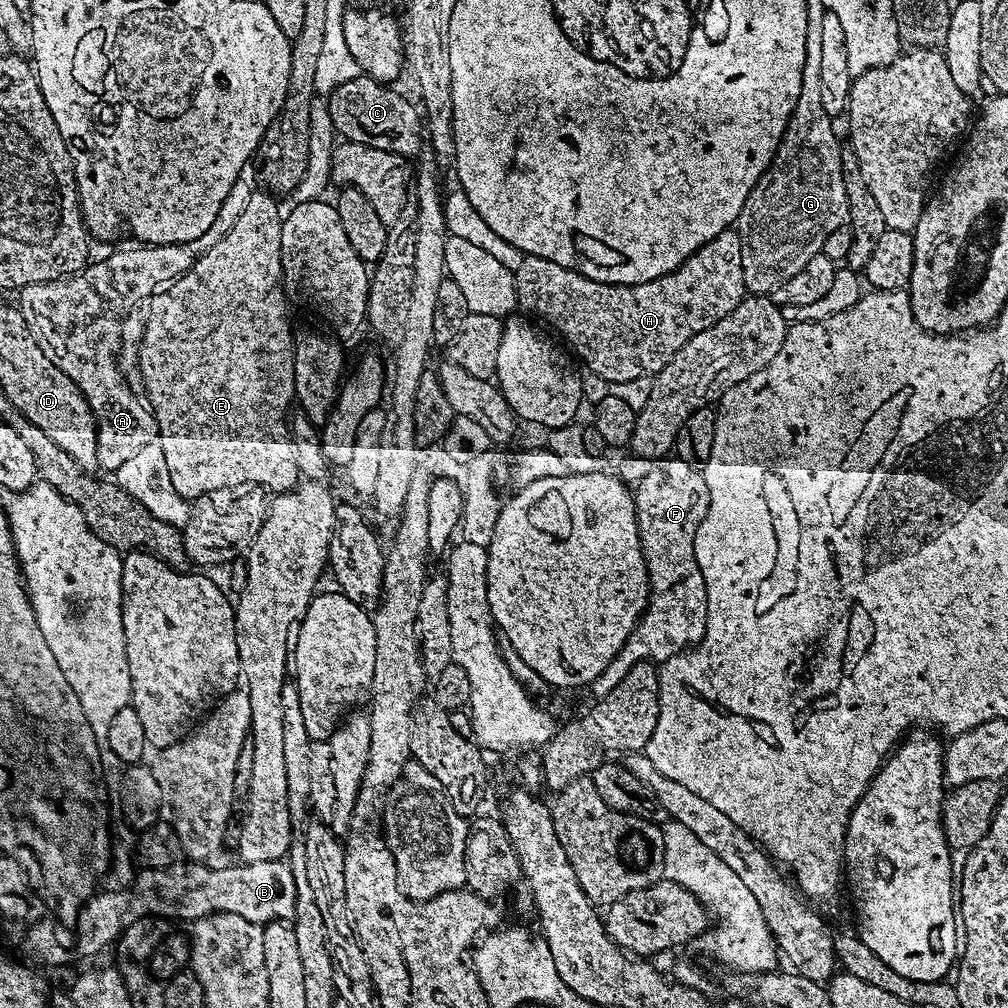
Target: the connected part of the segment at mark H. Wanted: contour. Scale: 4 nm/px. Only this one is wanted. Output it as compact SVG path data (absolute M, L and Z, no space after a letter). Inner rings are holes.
M729 230L718 234L670 274L650 282L600 286L600 282L588 282L588 278L567 268L558 284L564 286L560 290L564 298L558 298L562 306L558 312L546 313L543 319L554 318L551 327L568 339L567 347L580 355L589 373L613 383L653 377L694 334L722 322L744 300L740 233Z

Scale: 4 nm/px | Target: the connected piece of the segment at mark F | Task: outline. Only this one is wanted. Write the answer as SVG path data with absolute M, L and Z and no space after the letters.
M661 458L647 467L648 473L634 484L634 499L650 595L622 650L590 685L590 692L596 698L614 690L635 664L666 661L678 650L699 645L704 637L708 617L706 582L694 554L696 531L708 509L703 471L679 458Z

